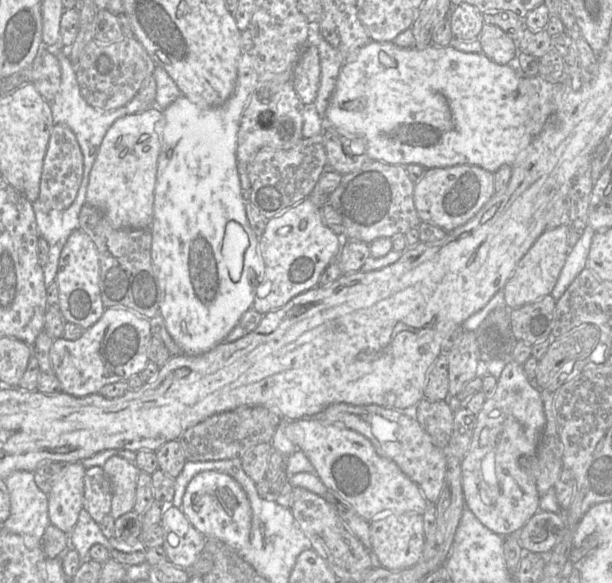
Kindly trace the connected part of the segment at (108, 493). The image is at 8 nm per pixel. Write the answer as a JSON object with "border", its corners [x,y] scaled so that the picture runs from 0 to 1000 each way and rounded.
{"border":[[[154,799],[141,804],[136,871],[160,899],[180,882],[183,856],[185,835],[168,801]]]}

